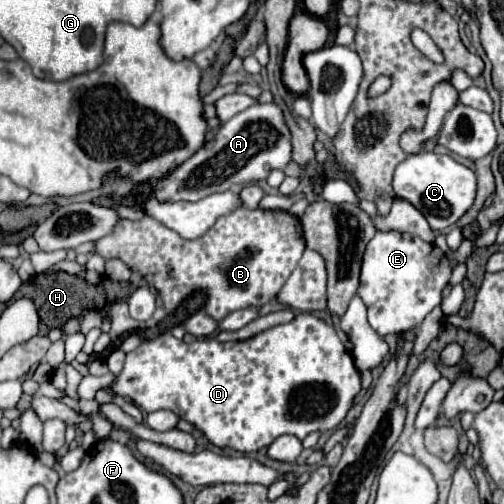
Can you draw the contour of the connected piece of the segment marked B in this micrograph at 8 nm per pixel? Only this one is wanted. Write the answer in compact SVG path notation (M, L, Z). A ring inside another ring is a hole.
M237 208L233 214L219 218L215 226L197 240L183 240L177 232L169 230L161 222L145 216L141 220L119 220L115 230L101 240L97 240L97 254L101 254L105 260L119 258L123 260L131 272L141 274L147 278L147 282L157 288L163 296L163 306L173 312L185 296L189 296L193 290L201 290L207 294L205 312L213 320L225 318L233 310L241 310L247 306L263 306L271 298L279 294L289 274L295 270L297 262L301 260L301 254L305 250L303 230L297 216L291 216L283 210L261 210L261 208Z

